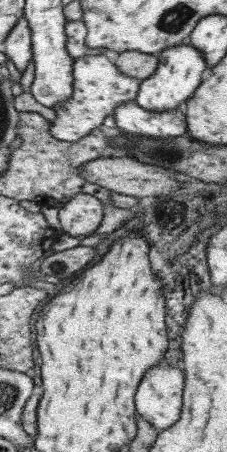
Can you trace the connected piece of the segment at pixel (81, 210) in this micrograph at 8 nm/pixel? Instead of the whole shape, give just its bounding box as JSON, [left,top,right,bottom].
[57,194,102,236]

